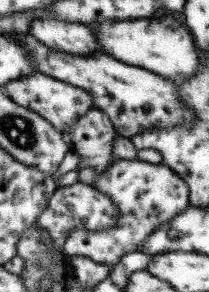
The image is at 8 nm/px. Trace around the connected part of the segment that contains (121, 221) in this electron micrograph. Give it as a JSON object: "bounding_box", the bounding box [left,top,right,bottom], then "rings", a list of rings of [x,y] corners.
{"bounding_box":[61,160,188,266],"rings":[[[131,160],[107,166],[103,173],[97,173],[93,168],[83,166],[76,170],[77,182],[90,185],[97,191],[106,194],[117,208],[118,214],[112,228],[90,232],[88,229],[75,228],[66,233],[61,252],[67,257],[73,255],[85,256],[95,263],[108,266],[119,262],[125,253],[138,251],[142,241],[163,222],[170,220],[188,206],[187,184],[167,166]]]}

